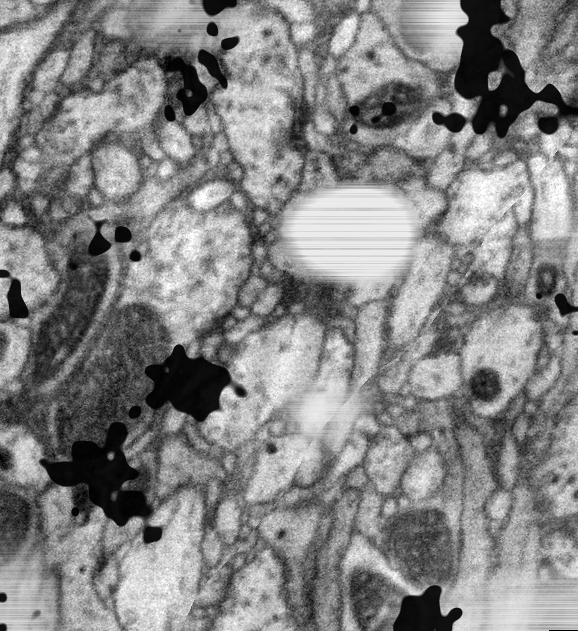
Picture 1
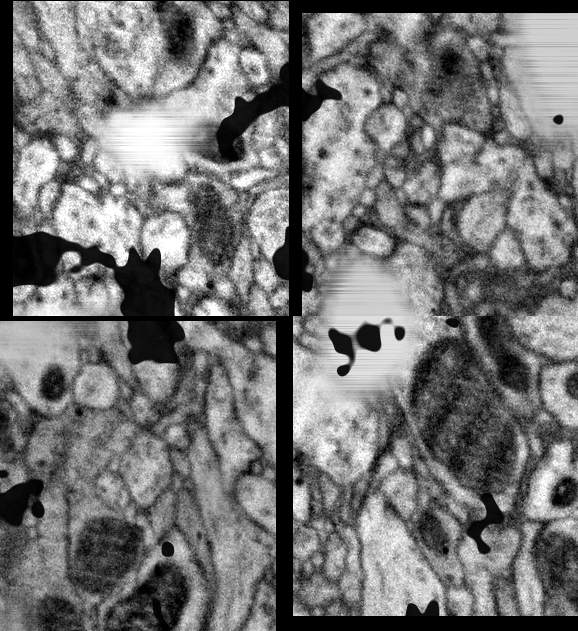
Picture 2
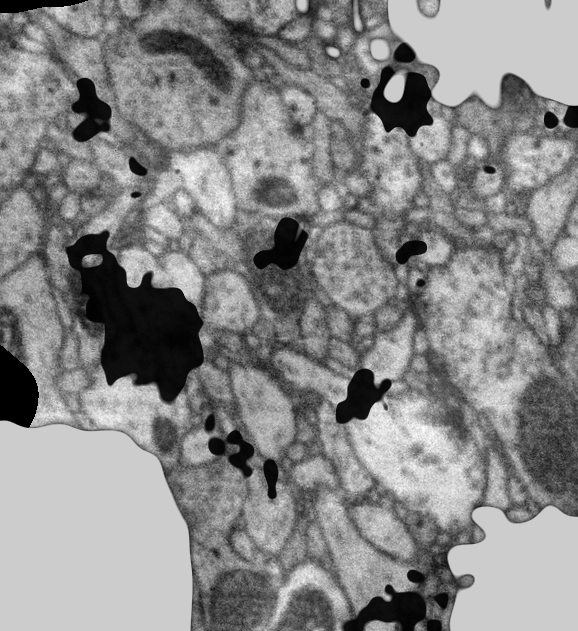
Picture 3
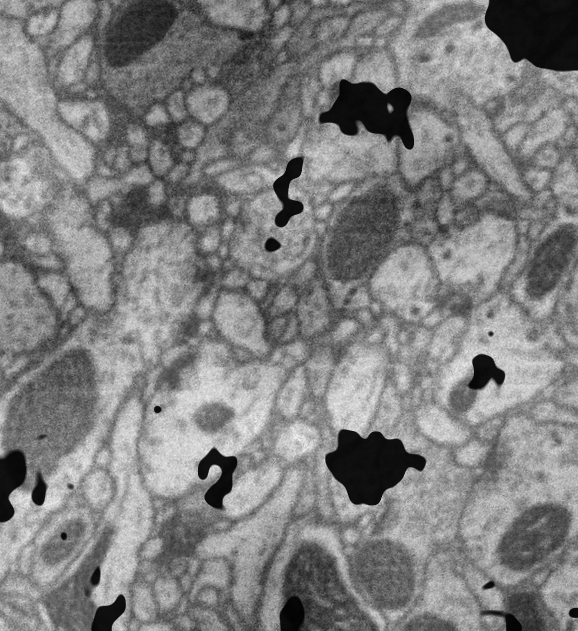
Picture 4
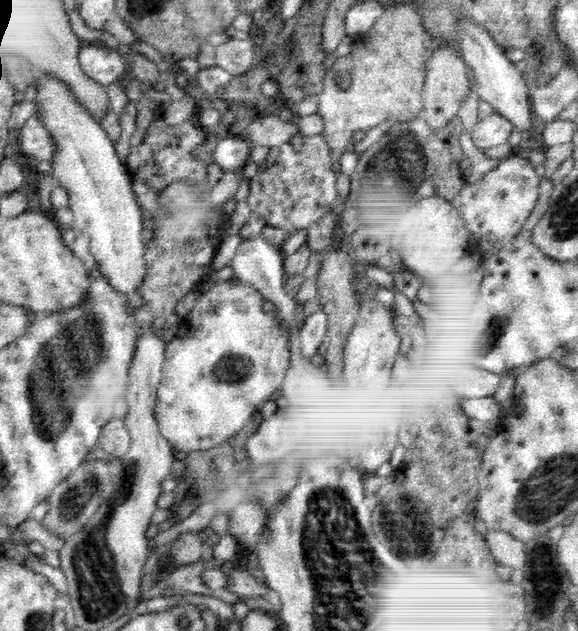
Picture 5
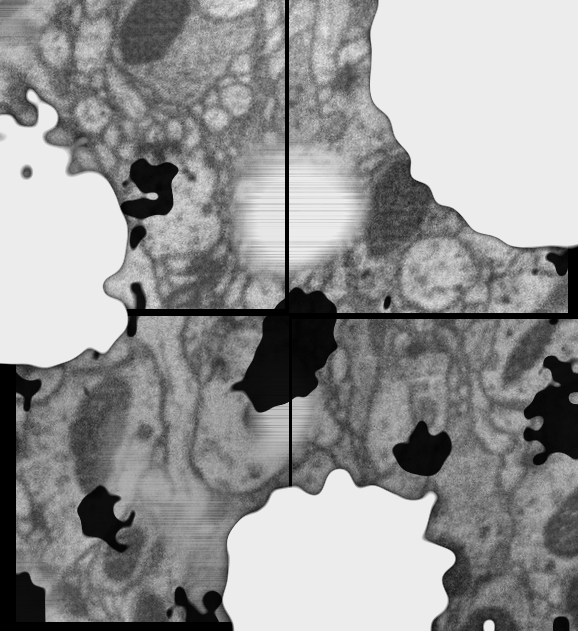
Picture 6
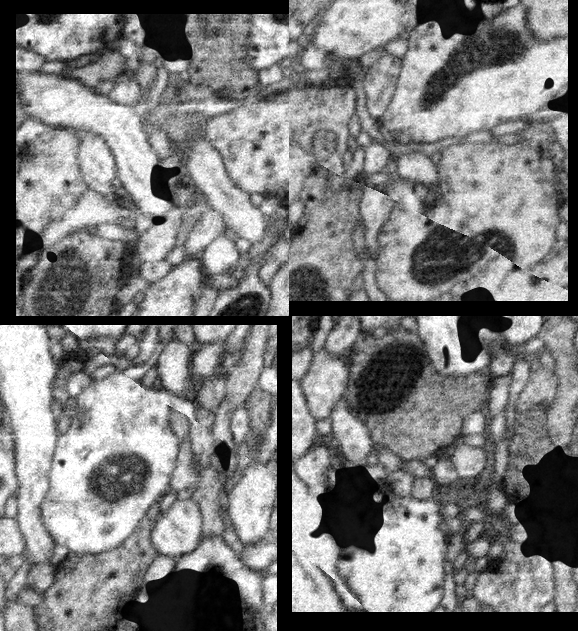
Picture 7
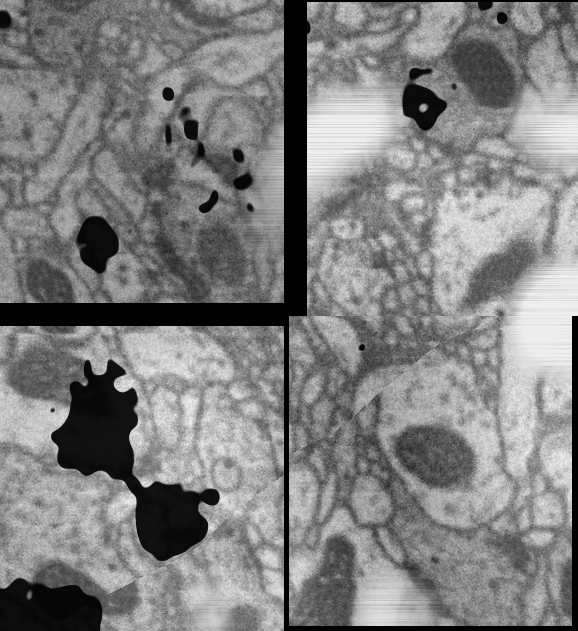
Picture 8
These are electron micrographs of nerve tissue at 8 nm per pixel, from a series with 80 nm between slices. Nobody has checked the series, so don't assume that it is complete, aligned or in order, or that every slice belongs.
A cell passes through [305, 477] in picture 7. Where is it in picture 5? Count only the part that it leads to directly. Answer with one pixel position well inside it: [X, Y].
[104, 66]

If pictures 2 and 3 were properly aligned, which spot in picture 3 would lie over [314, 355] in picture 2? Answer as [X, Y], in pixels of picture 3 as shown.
[405, 402]

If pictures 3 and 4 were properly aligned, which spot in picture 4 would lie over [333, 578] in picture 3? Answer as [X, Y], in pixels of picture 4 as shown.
[291, 545]

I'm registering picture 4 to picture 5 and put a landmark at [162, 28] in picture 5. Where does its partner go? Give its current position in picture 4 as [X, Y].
[139, 79]

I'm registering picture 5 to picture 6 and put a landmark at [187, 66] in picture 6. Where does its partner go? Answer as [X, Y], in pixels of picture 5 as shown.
[191, 22]

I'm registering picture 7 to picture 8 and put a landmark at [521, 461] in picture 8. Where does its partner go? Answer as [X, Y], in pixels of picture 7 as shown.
[27, 486]

